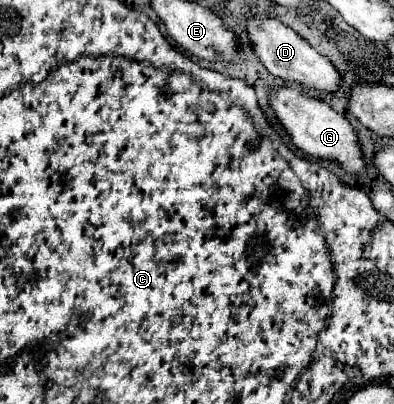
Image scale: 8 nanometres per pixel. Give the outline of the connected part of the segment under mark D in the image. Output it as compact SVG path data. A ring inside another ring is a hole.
M253 18L247 22L247 34L251 38L251 44L253 44L257 58L263 62L263 66L273 76L297 82L305 88L329 92L329 94L335 94L341 90L343 78L341 78L339 70L325 56L321 56L313 46L309 46L307 40L303 40L297 32L293 32L289 26L281 24L279 20L271 20L271 18L255 20Z

